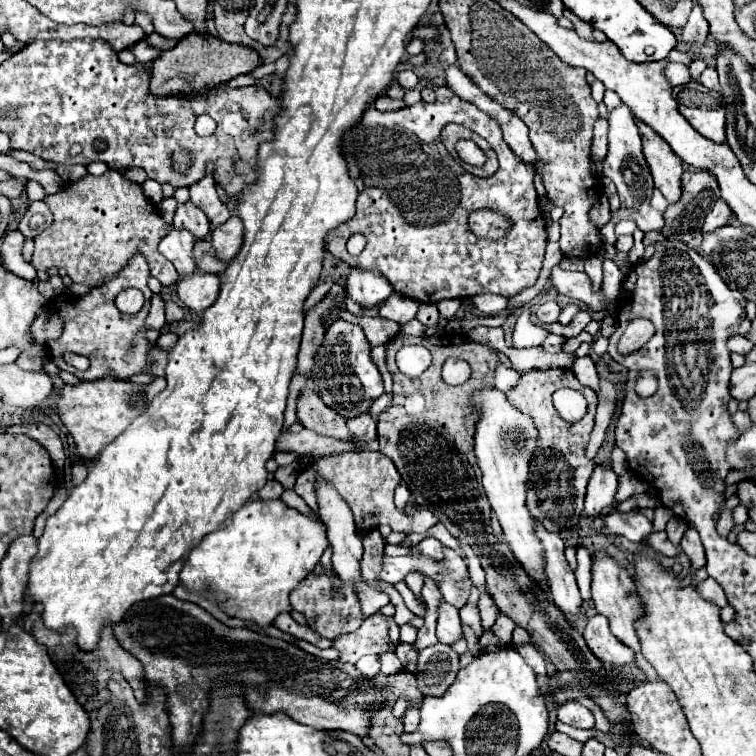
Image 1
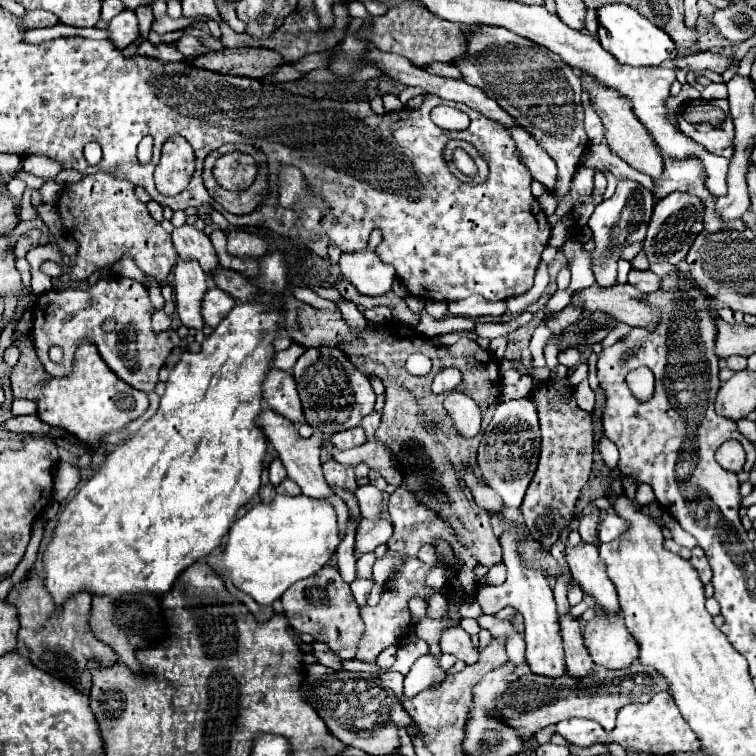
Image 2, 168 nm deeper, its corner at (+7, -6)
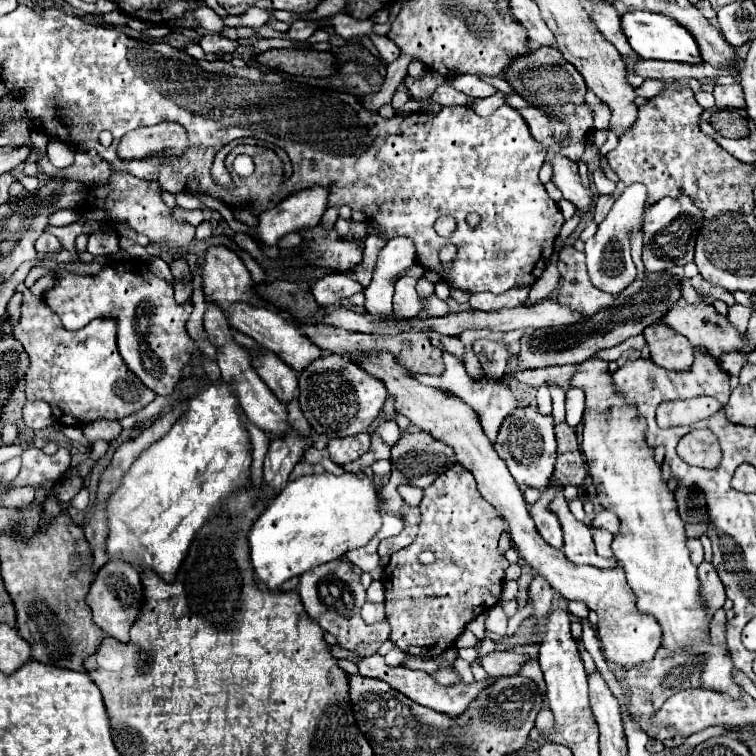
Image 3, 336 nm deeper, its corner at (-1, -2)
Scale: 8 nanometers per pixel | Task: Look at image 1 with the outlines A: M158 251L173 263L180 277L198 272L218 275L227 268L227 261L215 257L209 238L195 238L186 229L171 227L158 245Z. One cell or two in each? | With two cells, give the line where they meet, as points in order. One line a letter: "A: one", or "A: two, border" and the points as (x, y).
A: two, border (196, 238), (193, 241), (191, 250), (192, 261), (196, 269)

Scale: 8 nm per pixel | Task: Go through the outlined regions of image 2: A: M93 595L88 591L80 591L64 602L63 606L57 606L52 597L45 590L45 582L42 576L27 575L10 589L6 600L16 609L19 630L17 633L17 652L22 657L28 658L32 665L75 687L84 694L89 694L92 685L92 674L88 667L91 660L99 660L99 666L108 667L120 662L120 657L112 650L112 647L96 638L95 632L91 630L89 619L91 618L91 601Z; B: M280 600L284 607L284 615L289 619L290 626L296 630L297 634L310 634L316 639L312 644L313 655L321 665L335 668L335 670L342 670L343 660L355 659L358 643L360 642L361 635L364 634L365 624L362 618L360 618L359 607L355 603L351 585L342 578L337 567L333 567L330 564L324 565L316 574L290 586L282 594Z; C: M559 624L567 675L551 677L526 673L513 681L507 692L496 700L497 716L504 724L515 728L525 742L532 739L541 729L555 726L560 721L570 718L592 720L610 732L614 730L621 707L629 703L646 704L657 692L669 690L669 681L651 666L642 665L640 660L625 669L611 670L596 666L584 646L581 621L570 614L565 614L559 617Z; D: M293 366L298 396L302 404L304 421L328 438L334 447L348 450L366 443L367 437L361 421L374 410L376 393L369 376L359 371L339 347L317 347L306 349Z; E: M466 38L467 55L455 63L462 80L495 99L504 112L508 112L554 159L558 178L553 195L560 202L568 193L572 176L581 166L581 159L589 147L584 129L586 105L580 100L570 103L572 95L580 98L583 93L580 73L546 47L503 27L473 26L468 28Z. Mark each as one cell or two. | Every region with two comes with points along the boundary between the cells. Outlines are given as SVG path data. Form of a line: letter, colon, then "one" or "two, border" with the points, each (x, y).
A: one
B: two, border (316, 641), (325, 642), (343, 659)
C: two, border (597, 666), (590, 674), (581, 678), (567, 674)
D: two, border (360, 426), (357, 425), (346, 430), (339, 430), (326, 437)
E: one

